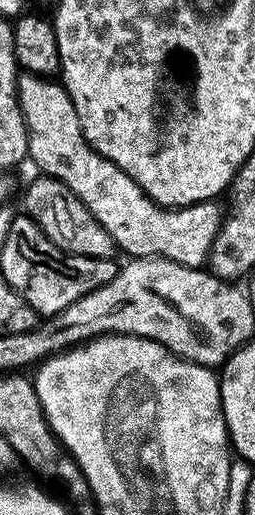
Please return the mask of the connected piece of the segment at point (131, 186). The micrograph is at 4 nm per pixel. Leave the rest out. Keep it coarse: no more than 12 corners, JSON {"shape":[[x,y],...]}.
{"shape":[[17,76],[28,158],[126,256],[204,268],[220,202],[162,207],[83,137],[60,82]]}

